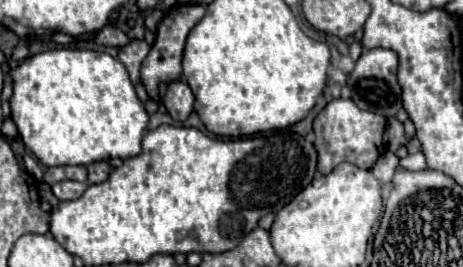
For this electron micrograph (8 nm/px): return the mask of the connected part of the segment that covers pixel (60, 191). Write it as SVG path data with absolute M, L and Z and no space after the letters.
M64 180L52 186L52 192L58 200L76 200L84 194L84 190L86 190L86 184L72 182L72 180Z

